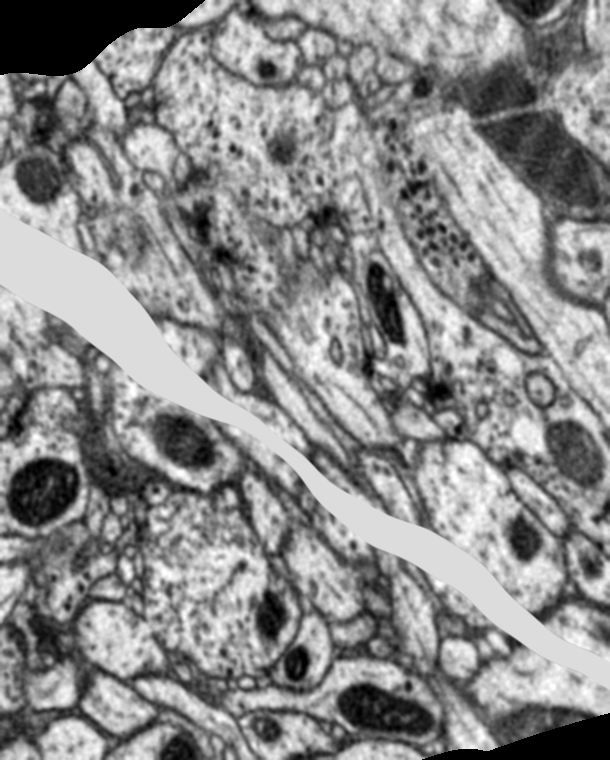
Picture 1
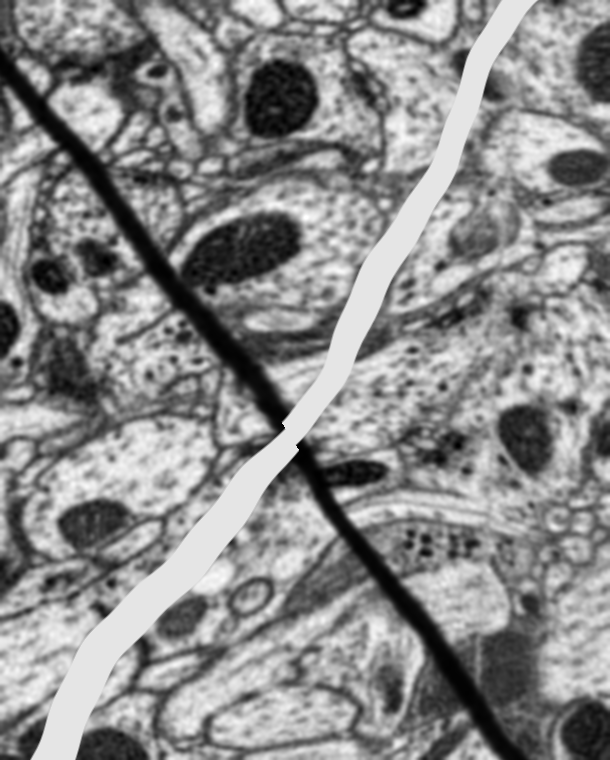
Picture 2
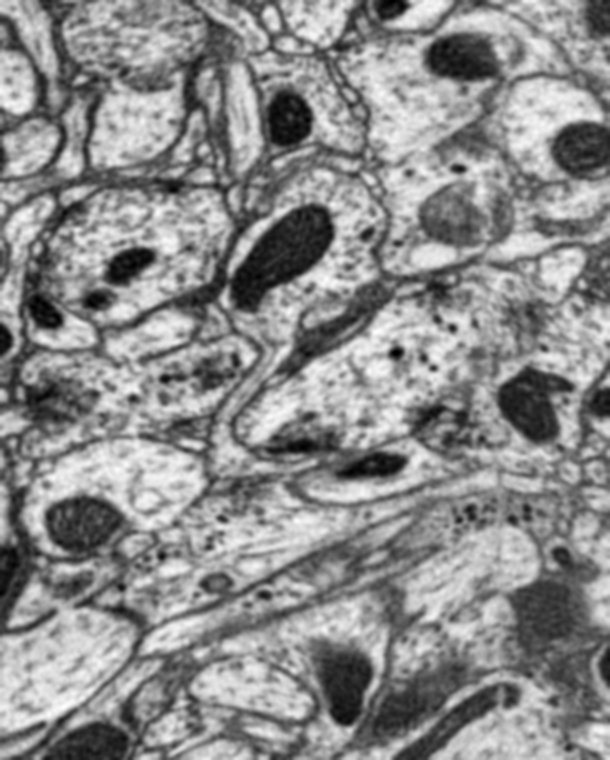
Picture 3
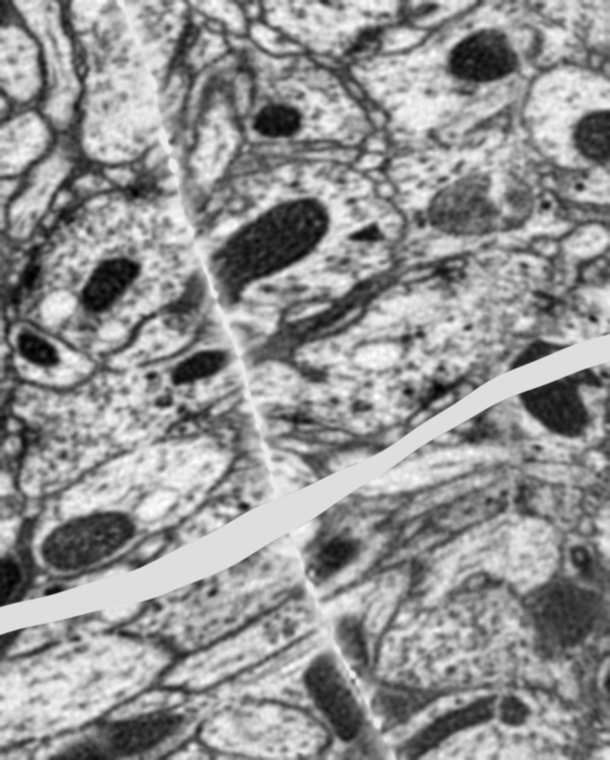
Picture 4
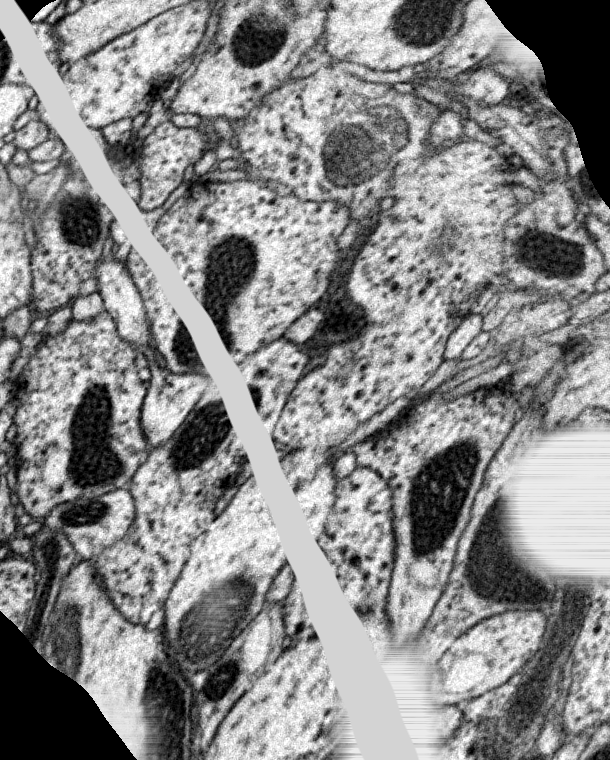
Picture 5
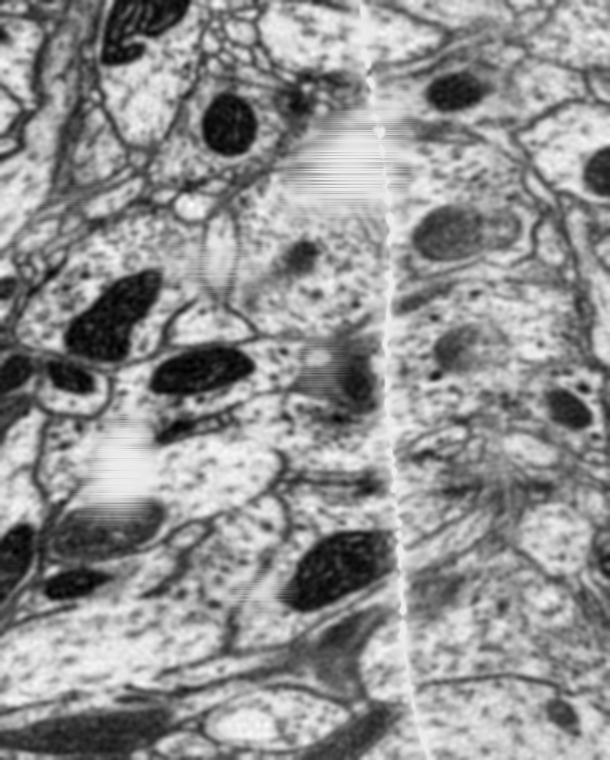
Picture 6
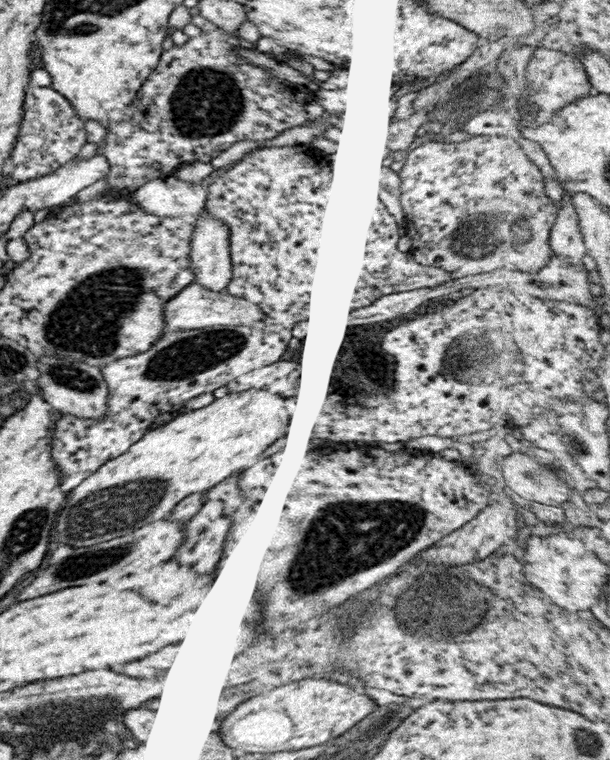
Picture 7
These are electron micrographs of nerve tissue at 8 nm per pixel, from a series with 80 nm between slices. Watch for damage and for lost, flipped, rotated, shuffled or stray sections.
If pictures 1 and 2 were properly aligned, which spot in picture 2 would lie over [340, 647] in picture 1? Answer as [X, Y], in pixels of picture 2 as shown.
[55, 325]

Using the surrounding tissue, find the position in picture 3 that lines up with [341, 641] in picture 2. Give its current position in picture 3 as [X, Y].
[300, 638]

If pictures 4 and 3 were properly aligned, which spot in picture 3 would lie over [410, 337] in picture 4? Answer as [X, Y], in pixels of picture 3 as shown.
[411, 353]

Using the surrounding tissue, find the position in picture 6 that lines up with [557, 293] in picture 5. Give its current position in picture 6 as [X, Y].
[545, 436]

